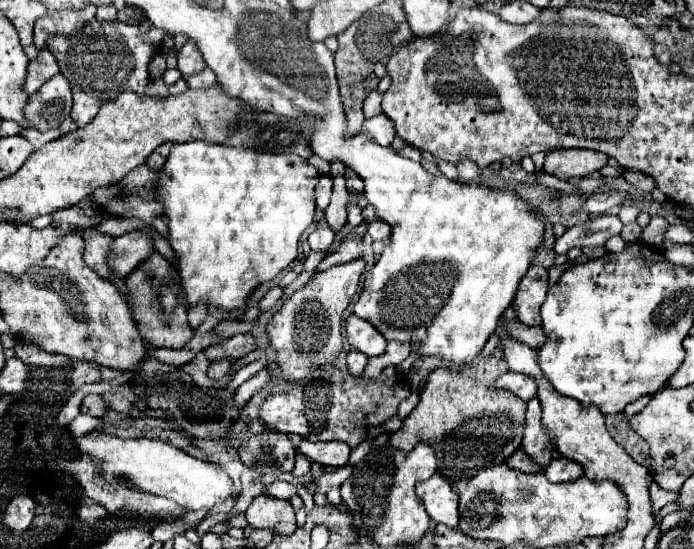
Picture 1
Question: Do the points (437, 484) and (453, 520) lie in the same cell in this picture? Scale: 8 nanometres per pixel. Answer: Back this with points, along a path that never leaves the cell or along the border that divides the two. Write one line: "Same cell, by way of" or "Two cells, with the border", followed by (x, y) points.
Same cell, by way of (444, 484), (451, 518)

